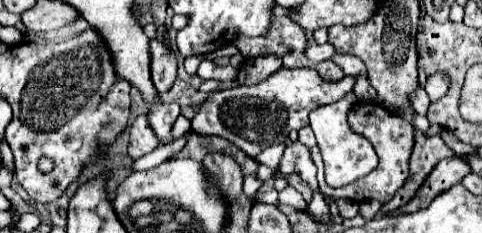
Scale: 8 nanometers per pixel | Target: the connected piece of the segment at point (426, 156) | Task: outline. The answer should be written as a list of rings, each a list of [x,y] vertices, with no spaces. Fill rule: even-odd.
[[[416,129],[416,145],[414,145],[414,153],[410,159],[410,177],[404,183],[404,187],[400,187],[400,191],[396,191],[392,201],[382,205],[380,213],[388,215],[390,211],[408,203],[416,195],[416,191],[424,183],[424,179],[430,175],[430,171],[436,167],[436,163],[446,157],[454,157],[454,151],[446,147],[446,143],[442,141],[440,135],[428,137],[426,133]]]

